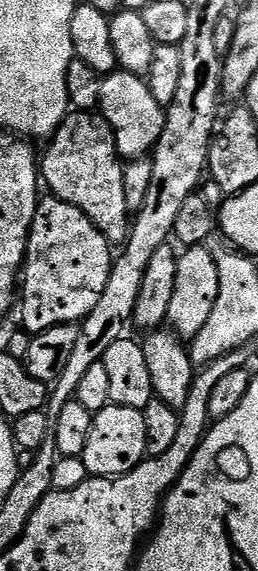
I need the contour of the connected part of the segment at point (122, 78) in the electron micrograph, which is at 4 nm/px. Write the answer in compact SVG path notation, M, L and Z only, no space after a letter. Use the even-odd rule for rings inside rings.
M116 70L100 79L98 111L109 122L115 135L117 150L124 161L134 162L154 153L155 143L161 138L161 130L167 121L164 105L153 98L146 79L134 72ZM147 152L147 153L146 153Z

